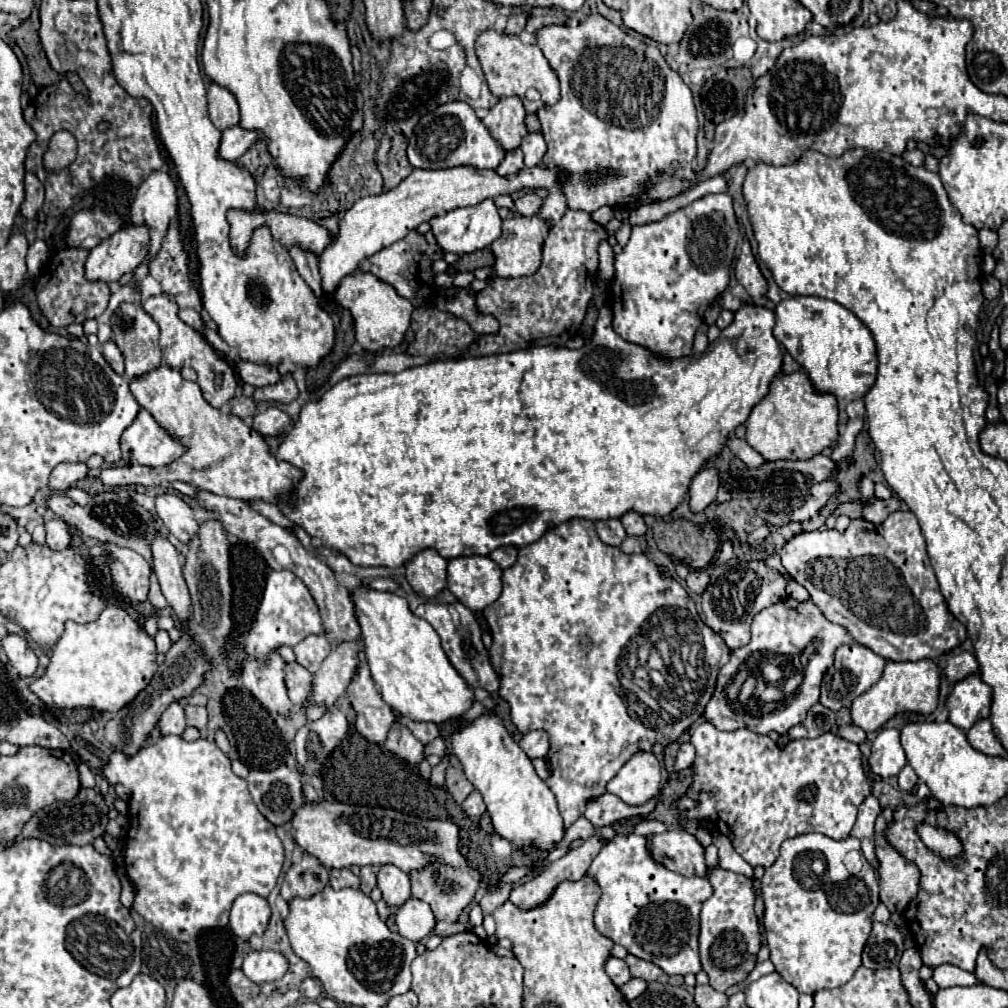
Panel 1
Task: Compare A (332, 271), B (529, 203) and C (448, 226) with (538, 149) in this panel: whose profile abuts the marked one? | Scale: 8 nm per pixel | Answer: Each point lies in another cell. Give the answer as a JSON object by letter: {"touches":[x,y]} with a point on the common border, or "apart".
{"A":{"touches":[532,166]},"B":"apart","C":"apart"}

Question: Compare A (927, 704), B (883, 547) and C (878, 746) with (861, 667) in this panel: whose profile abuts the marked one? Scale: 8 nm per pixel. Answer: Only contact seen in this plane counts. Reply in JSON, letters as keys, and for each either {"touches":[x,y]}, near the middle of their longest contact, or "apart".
{"A":{"touches":[871,686]},"B":{"touches":[871,650]},"C":"apart"}

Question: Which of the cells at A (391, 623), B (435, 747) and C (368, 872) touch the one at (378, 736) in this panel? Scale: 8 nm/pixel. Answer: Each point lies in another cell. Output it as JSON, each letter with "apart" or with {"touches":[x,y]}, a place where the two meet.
{"A":{"touches":[376,685]},"B":"apart","C":"apart"}

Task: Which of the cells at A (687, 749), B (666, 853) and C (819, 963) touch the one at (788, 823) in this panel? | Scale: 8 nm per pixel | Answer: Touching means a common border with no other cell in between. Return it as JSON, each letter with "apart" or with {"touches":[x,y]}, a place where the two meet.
{"A":{"touches":[694,752]},"B":{"touches":[685,830]},"C":{"touches":[801,835]}}

